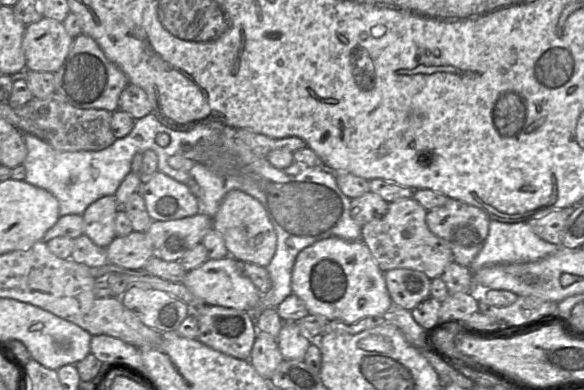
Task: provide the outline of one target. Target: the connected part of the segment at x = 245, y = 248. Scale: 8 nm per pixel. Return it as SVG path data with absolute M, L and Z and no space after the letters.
M240 190L229 191L220 203L213 218L213 229L222 236L229 255L238 261L266 267L277 246L277 235L262 204Z

